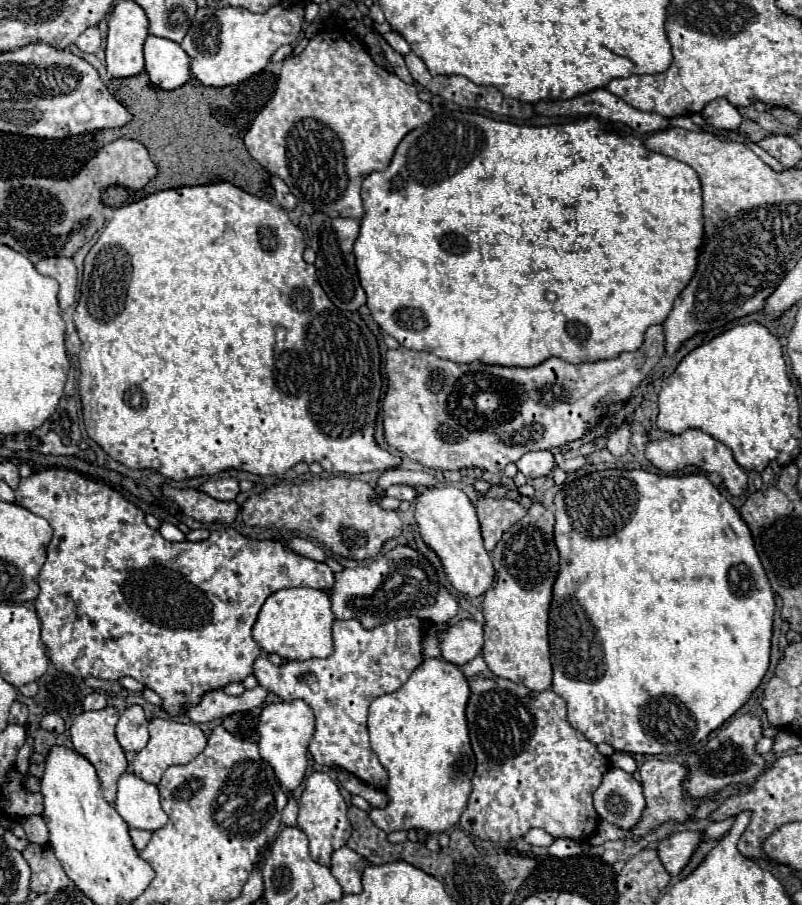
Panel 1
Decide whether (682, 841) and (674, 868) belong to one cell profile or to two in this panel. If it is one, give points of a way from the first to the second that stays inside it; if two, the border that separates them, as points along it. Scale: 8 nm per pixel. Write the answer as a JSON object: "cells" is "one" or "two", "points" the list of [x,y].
{"cells":"one","points":[[685,855]]}

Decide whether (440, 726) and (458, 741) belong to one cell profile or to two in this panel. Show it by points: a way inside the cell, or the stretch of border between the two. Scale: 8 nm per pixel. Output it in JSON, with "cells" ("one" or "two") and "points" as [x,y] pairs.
{"cells":"one","points":[[453,741]]}

